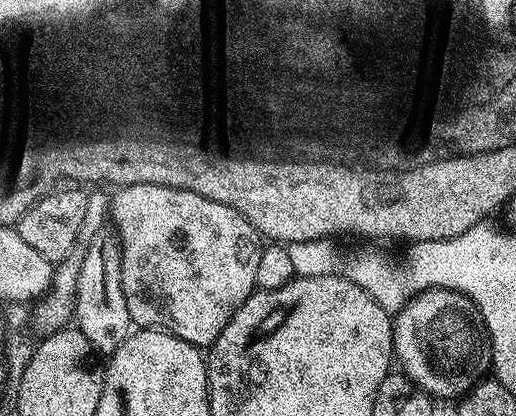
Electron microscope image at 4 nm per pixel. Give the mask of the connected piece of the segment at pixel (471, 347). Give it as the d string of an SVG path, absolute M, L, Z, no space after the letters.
M430 288L405 303L401 313L393 318L393 353L401 370L409 366L405 377L413 374L410 381L417 378L415 385L434 400L442 399L444 394L452 394L455 400L460 399L490 373L493 364L493 349L481 311L466 294L455 289Z

